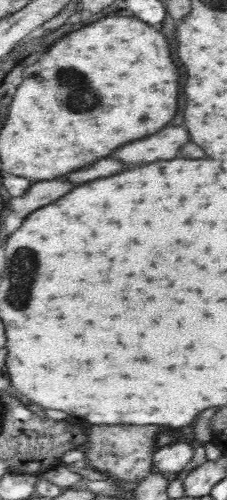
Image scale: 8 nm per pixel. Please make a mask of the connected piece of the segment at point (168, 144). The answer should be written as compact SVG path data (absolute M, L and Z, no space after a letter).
M168 126L150 138L122 146L118 152L112 154L112 158L122 160L126 164L128 162L136 164L136 162L170 160L170 158L176 158L180 148L188 142L190 142L188 130L184 130L180 126Z

